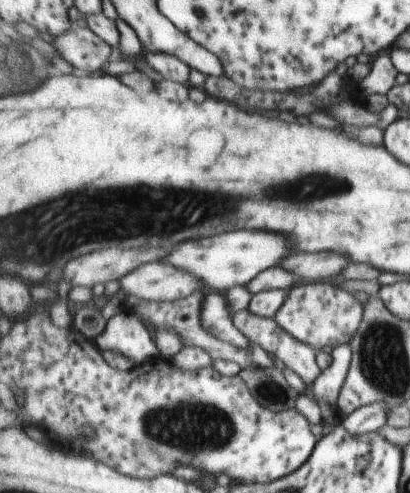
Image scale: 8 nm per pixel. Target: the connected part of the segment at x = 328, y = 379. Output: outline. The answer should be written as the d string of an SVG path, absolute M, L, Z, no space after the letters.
M342 343L331 350L333 360L330 367L322 370L320 377L312 385L312 398L319 407L322 422L328 421L333 425L342 423L342 415L337 409L339 395L344 385L352 358L351 345Z

